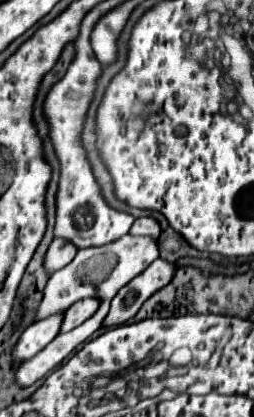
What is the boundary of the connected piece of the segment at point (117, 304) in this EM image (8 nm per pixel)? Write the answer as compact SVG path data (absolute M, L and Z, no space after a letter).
M155 259L141 275L137 275L131 283L127 283L111 301L111 311L103 323L103 327L117 327L127 323L139 307L159 289L169 285L169 281L175 277L177 265L165 259Z

